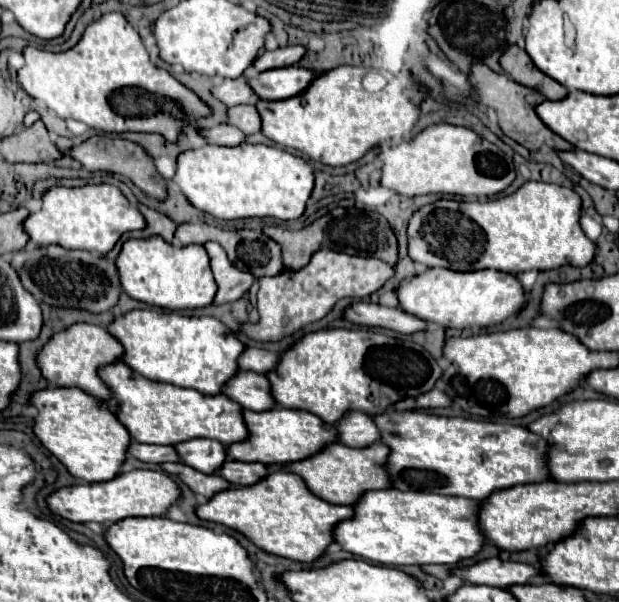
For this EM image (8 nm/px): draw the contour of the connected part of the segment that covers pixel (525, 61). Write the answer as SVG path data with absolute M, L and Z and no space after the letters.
M511 45L503 51L501 59L499 59L499 65L503 67L503 71L517 83L525 85L525 87L531 87L531 89L537 89L543 97L551 99L551 101L557 101L557 99L563 99L567 95L567 89L563 85L559 85L555 79L547 77L545 73L541 73L531 57L525 53L525 49L517 47L517 45Z

